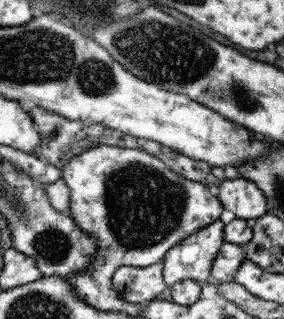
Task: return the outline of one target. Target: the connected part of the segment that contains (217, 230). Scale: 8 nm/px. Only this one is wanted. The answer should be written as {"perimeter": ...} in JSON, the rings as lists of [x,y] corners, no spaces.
{"perimeter":[[[218,219],[215,223],[208,224],[202,231],[195,232],[194,235],[184,239],[182,243],[172,247],[167,252],[166,258],[161,261],[165,285],[172,286],[184,279],[195,280],[198,284],[209,280],[214,262],[226,242],[226,237],[223,235],[224,230],[226,230],[226,225]]]}

